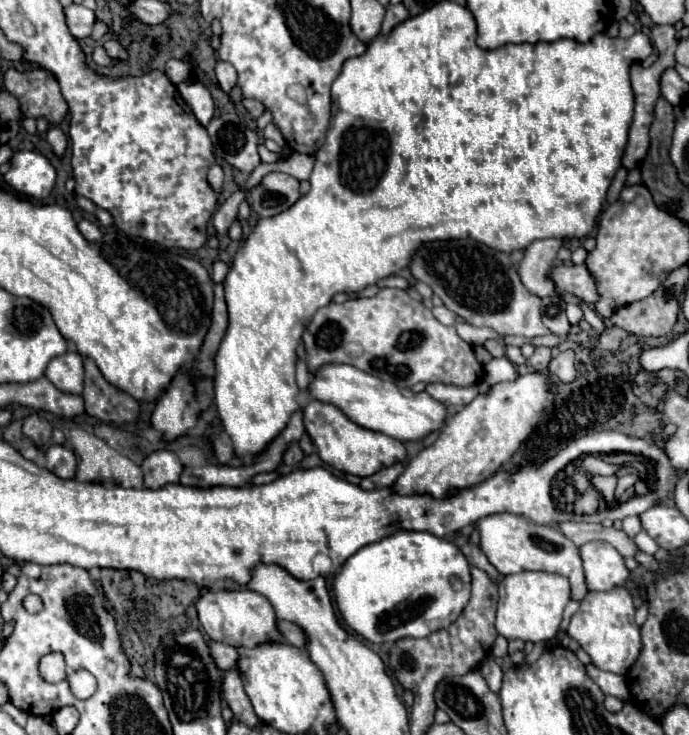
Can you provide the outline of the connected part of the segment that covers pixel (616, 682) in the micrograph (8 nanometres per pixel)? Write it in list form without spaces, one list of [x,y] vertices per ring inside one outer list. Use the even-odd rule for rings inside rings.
[[[588,664],[586,670],[588,670],[590,678],[594,678],[594,682],[602,688],[602,692],[606,696],[616,696],[616,698],[620,698],[624,702],[630,698],[630,692],[628,692],[624,676],[614,674],[614,672],[604,672],[604,670],[596,668],[594,664]]]

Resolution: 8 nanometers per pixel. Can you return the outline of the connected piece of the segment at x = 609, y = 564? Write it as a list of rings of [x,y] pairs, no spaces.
[[[602,540],[586,542],[580,548],[580,558],[584,564],[584,576],[588,590],[610,590],[614,586],[624,586],[628,580],[628,568],[614,546]]]

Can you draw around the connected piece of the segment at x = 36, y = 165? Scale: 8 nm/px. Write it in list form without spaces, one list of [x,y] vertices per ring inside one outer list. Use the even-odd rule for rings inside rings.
[[[24,150],[24,152],[16,152],[12,156],[12,166],[4,174],[4,180],[16,192],[42,200],[54,188],[56,170],[44,154]]]

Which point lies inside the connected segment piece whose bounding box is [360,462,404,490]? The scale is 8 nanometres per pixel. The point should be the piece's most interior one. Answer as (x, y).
(387, 476)

